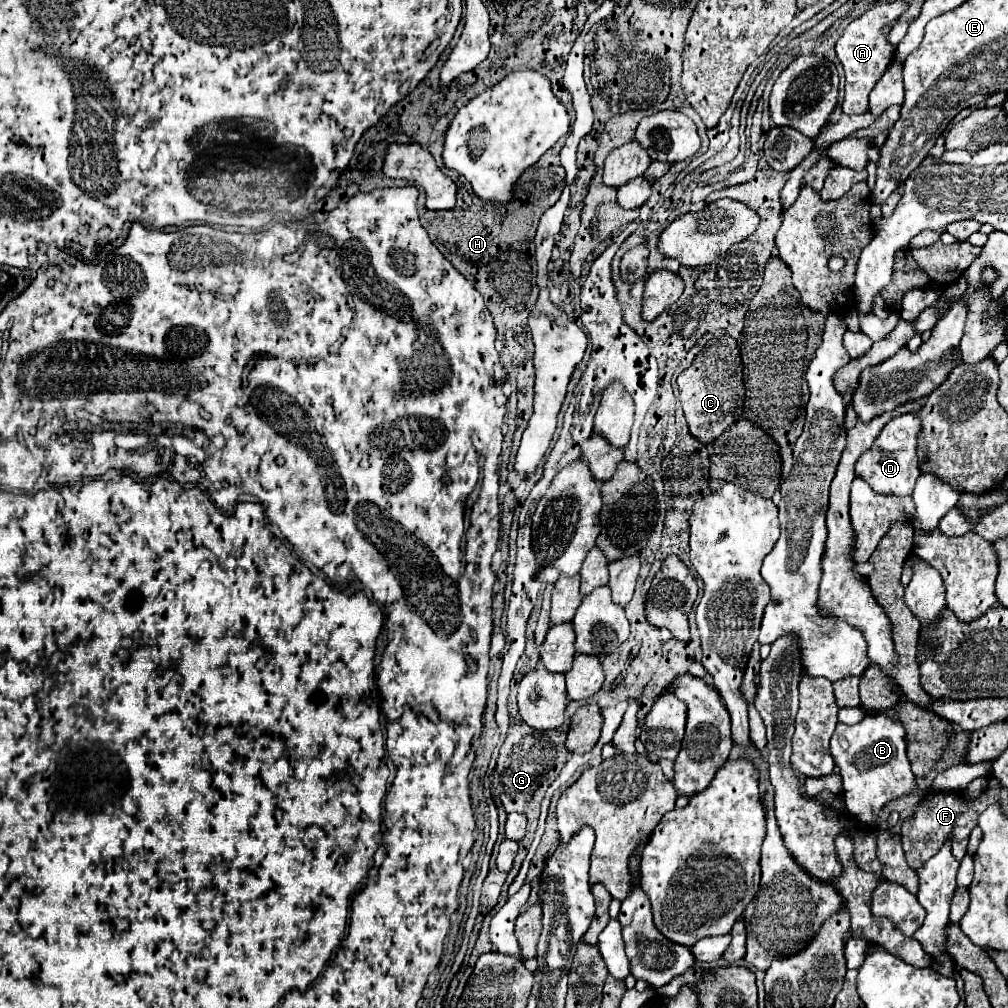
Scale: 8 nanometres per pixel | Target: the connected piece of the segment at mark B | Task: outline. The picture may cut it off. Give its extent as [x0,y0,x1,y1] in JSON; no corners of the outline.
[830,713,917,825]

